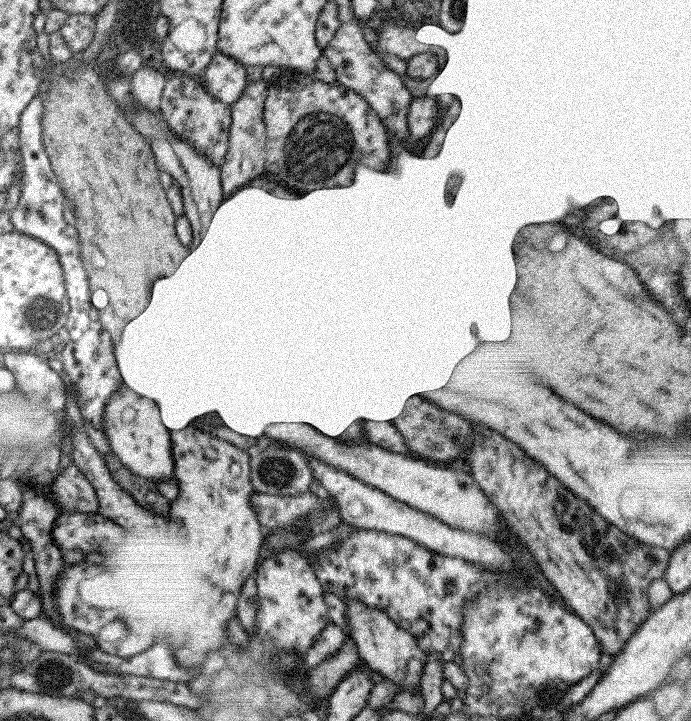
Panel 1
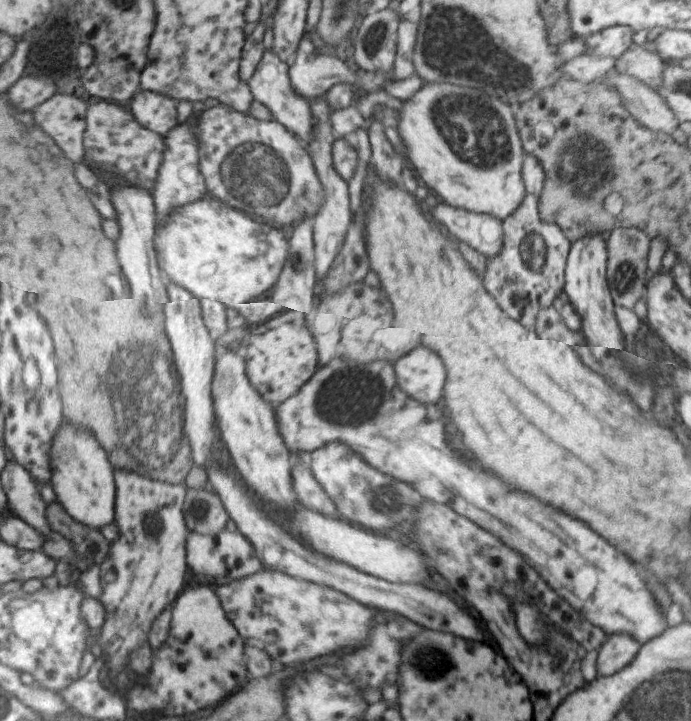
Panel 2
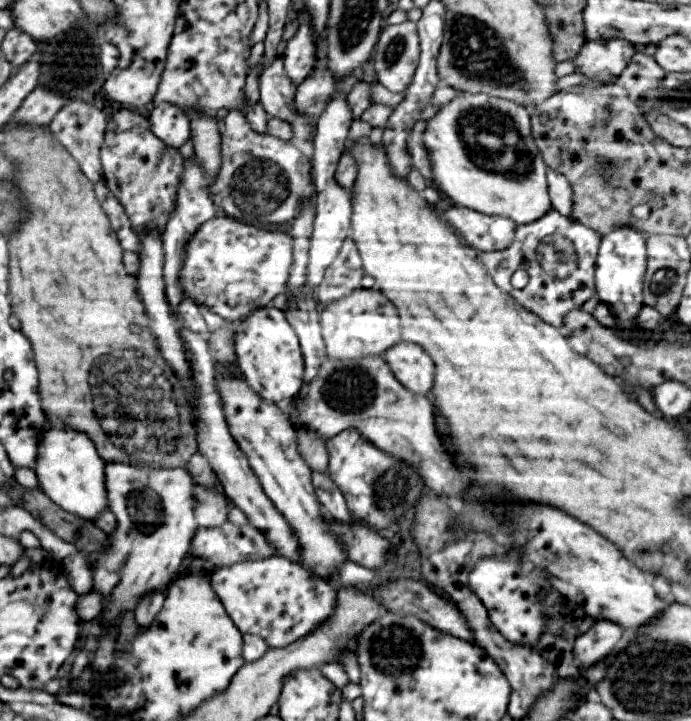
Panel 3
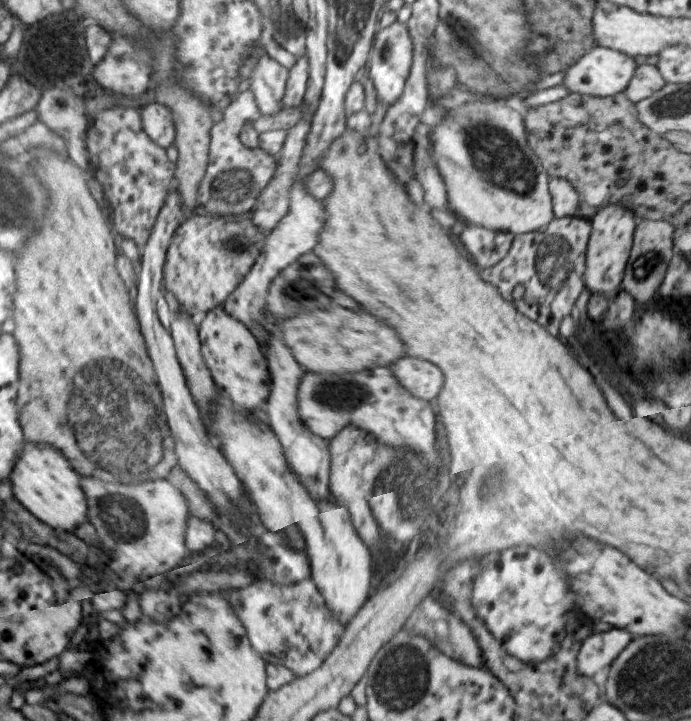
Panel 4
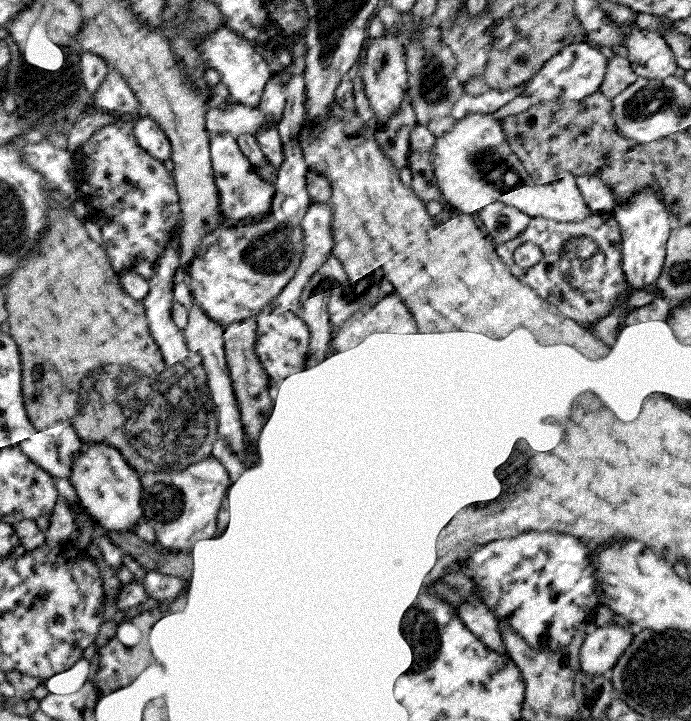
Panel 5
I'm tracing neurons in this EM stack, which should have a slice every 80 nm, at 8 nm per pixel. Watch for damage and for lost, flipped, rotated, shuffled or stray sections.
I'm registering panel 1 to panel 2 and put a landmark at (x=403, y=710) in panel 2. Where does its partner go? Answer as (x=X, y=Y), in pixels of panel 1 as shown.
(x=459, y=662)

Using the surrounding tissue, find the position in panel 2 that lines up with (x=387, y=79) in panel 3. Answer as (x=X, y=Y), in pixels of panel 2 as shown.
(x=369, y=68)

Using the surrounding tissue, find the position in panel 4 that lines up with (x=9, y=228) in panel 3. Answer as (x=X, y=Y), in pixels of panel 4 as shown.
(x=8, y=224)

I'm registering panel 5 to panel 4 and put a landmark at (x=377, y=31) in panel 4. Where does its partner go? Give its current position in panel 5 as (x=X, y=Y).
(x=368, y=37)

